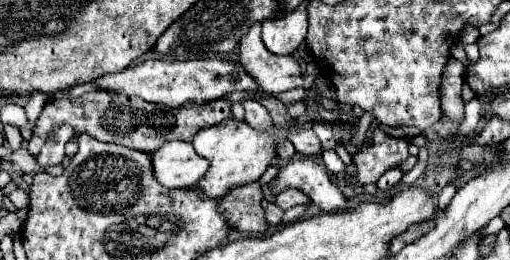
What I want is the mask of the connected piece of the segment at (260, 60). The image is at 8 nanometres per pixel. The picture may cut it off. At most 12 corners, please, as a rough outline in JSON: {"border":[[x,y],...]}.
{"border":[[255,23],[239,43],[241,65],[277,95],[303,87],[301,65],[273,55]]}

